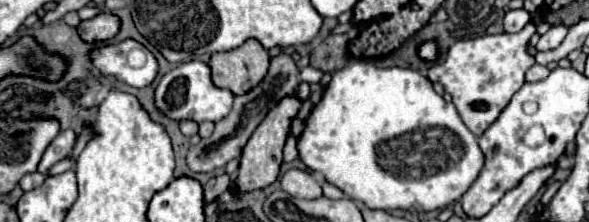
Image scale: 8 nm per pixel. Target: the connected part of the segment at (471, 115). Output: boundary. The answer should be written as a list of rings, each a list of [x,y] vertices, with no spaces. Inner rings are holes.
[[[528,22],[516,34],[494,34],[472,40],[458,40],[446,52],[446,56],[430,66],[428,78],[440,82],[452,96],[452,102],[474,136],[482,136],[490,124],[496,122],[500,112],[508,106],[508,100],[522,88],[524,74],[534,66],[534,58],[526,52],[530,36],[536,32],[536,24]]]

